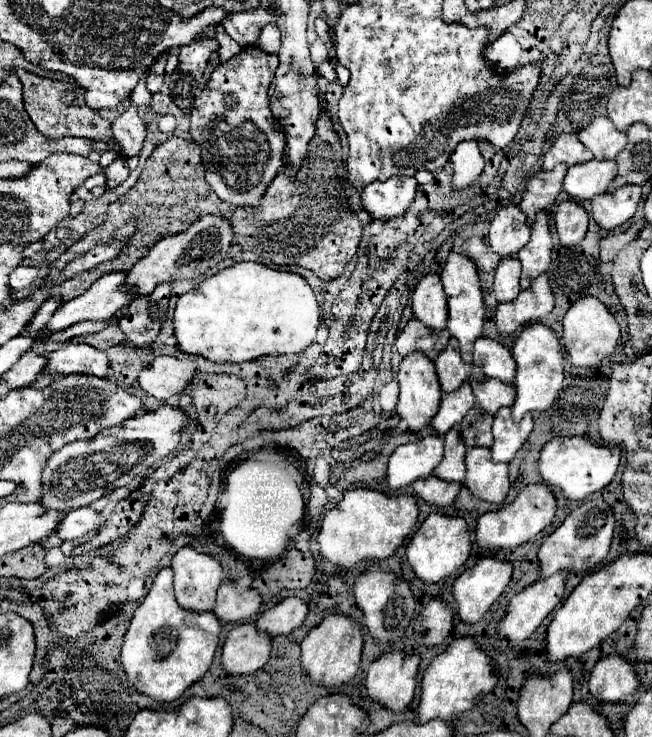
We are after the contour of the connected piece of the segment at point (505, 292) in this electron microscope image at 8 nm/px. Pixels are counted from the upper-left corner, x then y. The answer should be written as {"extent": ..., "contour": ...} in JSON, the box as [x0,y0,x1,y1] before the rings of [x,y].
{"extent":[494,260,520,302],"contour":[[[502,260],[496,268],[494,278],[494,294],[498,302],[512,302],[520,294],[520,262],[518,260]]]}

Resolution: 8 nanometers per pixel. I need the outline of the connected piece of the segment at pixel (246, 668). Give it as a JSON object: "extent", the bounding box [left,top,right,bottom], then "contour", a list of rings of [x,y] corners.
{"extent":[222,624,270,676],"contour":[[[242,624],[230,630],[222,648],[222,668],[230,676],[254,674],[270,658],[270,638],[258,636],[256,626]]]}

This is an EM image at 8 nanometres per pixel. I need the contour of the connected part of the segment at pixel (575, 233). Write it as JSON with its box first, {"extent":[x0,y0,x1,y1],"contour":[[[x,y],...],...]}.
{"extent":[554,200,588,248],"contour":[[[574,200],[560,202],[554,218],[556,218],[558,240],[562,246],[572,248],[582,242],[586,228],[588,228],[588,214],[578,202],[574,202]]]}

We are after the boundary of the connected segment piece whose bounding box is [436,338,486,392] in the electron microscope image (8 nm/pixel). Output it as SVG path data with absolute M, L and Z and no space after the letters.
M448 340L446 350L438 356L436 360L436 374L442 386L442 392L454 392L456 388L460 388L462 382L466 380L484 380L484 372L480 372L480 368L476 368L474 364L464 364L458 352L458 344L456 340Z

